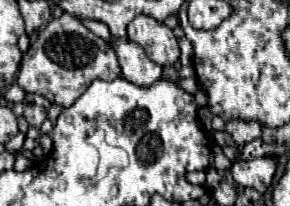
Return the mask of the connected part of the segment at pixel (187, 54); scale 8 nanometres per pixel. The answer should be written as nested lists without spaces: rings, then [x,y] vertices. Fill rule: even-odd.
[[[182,36],[178,42],[180,42],[179,62],[182,66],[186,66],[192,62],[194,50],[192,50],[192,44],[190,44],[190,42],[188,42],[184,36]]]

